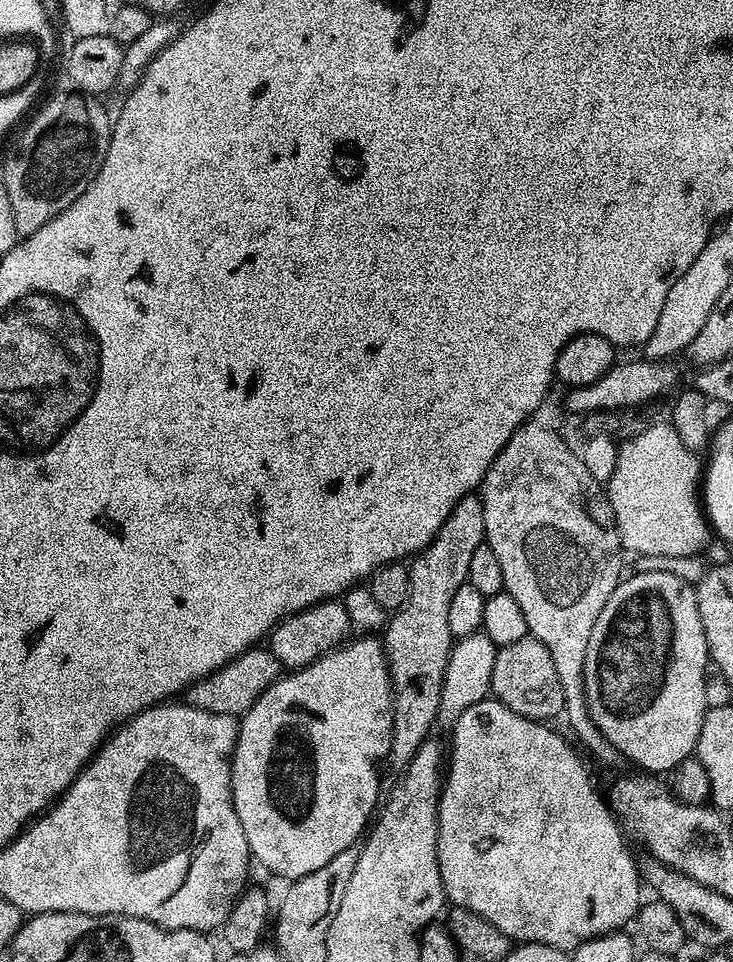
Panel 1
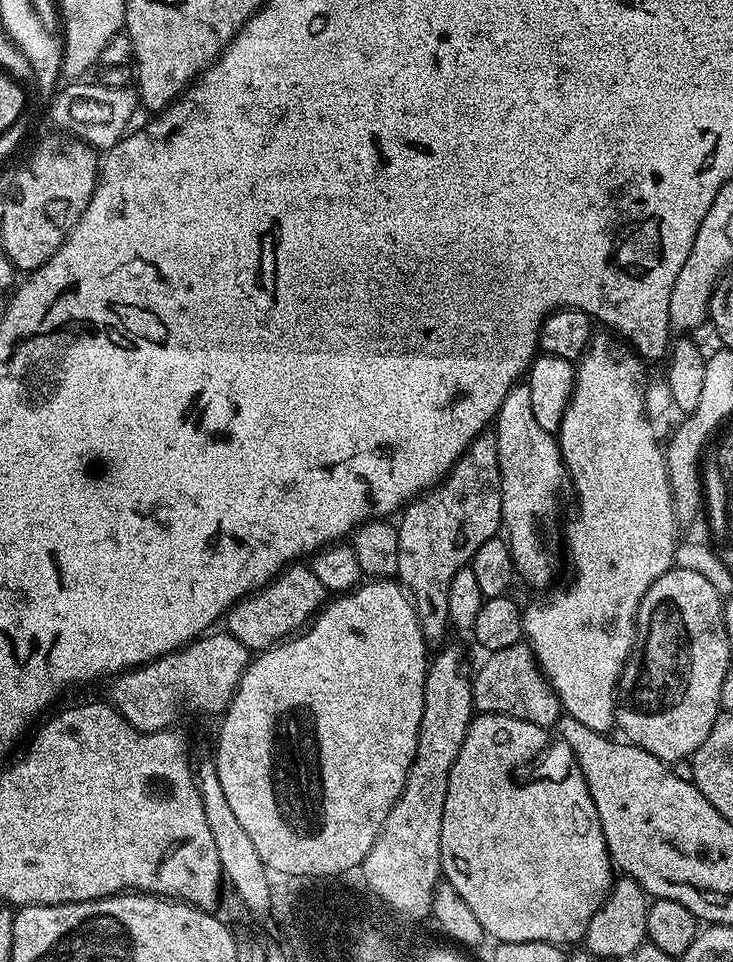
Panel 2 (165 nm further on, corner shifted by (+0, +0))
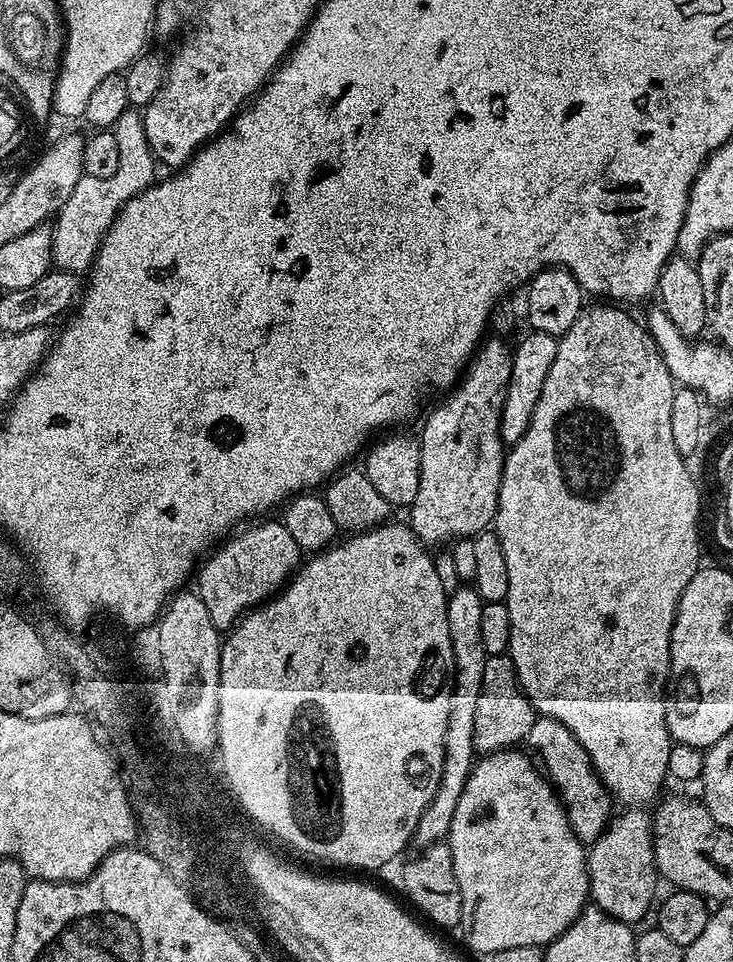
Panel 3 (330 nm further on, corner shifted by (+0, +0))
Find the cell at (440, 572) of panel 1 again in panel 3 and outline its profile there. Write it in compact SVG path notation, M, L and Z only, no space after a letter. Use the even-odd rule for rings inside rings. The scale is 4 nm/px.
M488 338L481 343L458 383L445 395L449 396L429 414L424 429L418 435L420 481L418 494L407 509L406 523L424 546L447 545L461 538L474 538L496 519L498 490L506 455L506 445L500 436L500 419L506 402L514 355L508 344L509 341L504 338Z

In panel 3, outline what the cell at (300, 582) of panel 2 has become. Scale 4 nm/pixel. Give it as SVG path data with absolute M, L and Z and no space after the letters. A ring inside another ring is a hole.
M272 518L249 523L229 535L219 547L207 553L195 573L195 591L202 602L206 602L210 622L214 622L216 628L231 629L249 610L271 600L292 579L302 563L300 547L294 542L290 530L279 519L268 519Z

